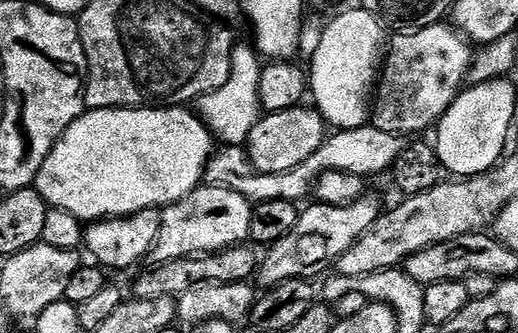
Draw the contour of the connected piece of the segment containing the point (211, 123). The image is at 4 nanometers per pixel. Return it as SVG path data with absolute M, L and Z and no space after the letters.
M237 44L232 47L230 80L214 92L204 94L198 99L198 117L213 139L225 142L228 146L243 147L250 132L260 123L262 107L260 105L260 72L261 59L251 45Z

